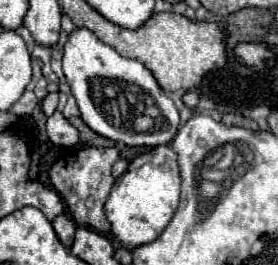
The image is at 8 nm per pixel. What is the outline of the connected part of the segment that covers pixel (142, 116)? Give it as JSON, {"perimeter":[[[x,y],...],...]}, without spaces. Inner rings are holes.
{"perimeter":[[[75,29],[69,35],[63,53],[63,73],[77,99],[83,121],[95,133],[129,147],[167,145],[177,135],[179,111],[157,85],[151,71],[135,59],[121,57],[89,29]]]}

